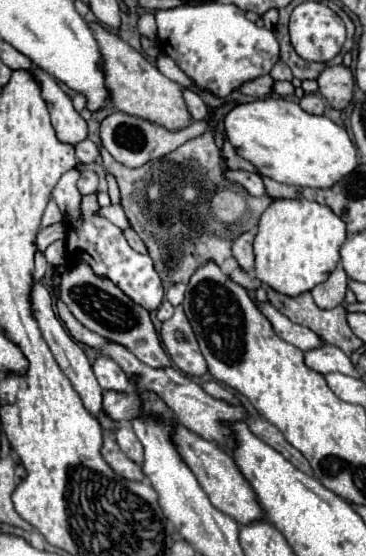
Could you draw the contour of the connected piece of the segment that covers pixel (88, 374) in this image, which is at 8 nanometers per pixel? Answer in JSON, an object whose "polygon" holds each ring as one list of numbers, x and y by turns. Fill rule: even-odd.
{"polygon":[[33,282,33,290,31,290,31,310,33,310,33,318,35,318,37,324,39,324,39,330,41,330,41,334,43,334,43,340,47,342,47,346,49,346,53,358,57,360,59,368,63,370,63,374,65,374,65,376,69,378,69,382,73,384,75,392,81,396,83,406,85,406,91,414,95,414,95,416,99,418,99,422,101,422,103,428,111,430,111,428,115,426,115,422,113,422,109,416,105,416,103,410,101,410,101,396,103,396,103,390,101,390,101,386,99,386,99,382,97,382,97,378,95,378,95,374,93,374,91,362,87,360,87,356,83,354,83,350,79,348,79,344,67,334,67,330,63,328,61,320,55,316,51,292,49,292,41,282]]}

